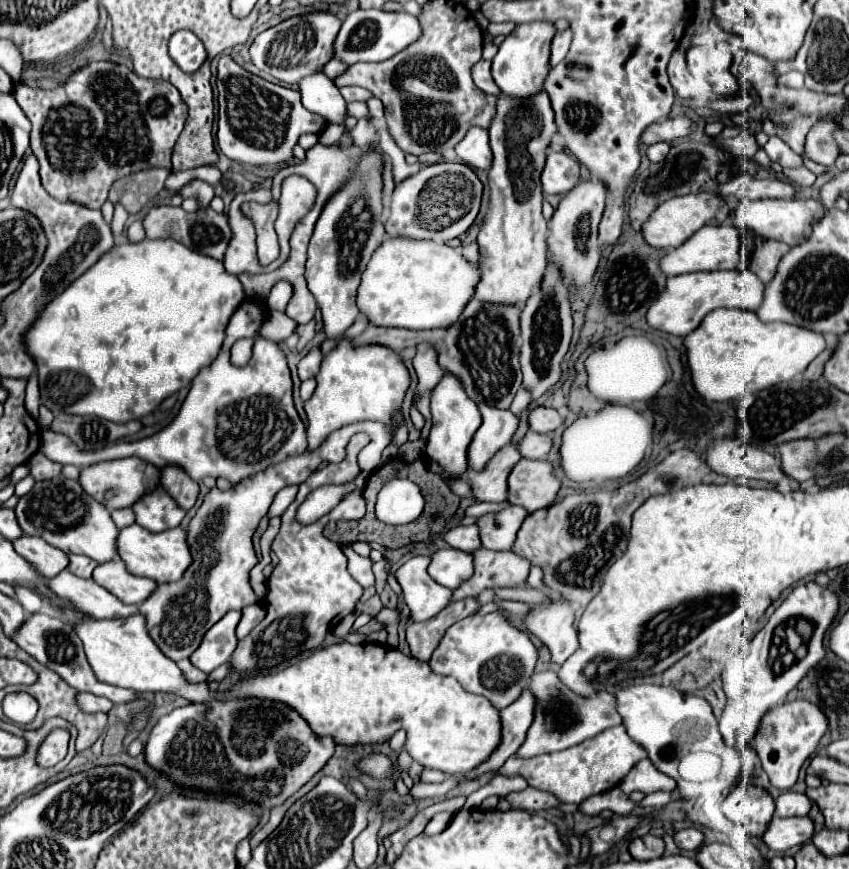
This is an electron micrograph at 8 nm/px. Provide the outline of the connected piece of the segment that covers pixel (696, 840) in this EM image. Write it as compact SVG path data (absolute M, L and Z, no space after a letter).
M688 827L688 829L678 831L674 835L674 839L680 849L698 849L704 843L704 833L696 827Z

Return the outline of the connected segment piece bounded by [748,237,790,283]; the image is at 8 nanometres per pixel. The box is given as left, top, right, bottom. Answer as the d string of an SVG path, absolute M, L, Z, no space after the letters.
M760 237L756 241L756 249L752 251L752 257L748 259L748 271L756 273L764 283L770 283L774 273L776 273L778 261L788 251L790 251L790 245L784 245L784 243L774 241L774 239Z

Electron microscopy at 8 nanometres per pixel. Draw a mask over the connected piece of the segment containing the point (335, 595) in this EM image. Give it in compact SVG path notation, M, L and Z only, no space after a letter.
M365 433L354 435L347 446L346 459L342 463L328 463L326 467L314 471L304 483L300 483L296 501L282 515L280 533L276 535L276 539L272 543L272 551L278 555L280 561L274 567L272 577L268 579L268 595L264 599L266 617L250 631L248 637L238 641L238 647L232 655L232 669L246 671L246 669L256 669L260 665L262 665L262 669L268 669L278 663L292 661L306 649L306 645L308 645L308 649L320 647L320 643L324 641L324 637L330 629L332 619L354 611L354 605L362 595L362 585L348 573L348 569L346 569L348 559L346 559L344 551L340 549L340 545L326 539L322 535L322 529L326 527L326 523L330 519L358 519L358 517L362 517L366 511L362 493L354 491L336 509L332 509L332 513L328 513L326 517L318 519L312 525L300 525L294 519L294 515L296 515L298 505L306 499L306 495L312 489L316 489L320 485L328 485L328 483L346 483L346 481L354 479L360 473L357 455L360 449L369 442L370 439Z

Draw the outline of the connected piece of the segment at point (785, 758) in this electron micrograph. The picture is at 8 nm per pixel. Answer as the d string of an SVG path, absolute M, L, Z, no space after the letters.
M802 699L778 705L776 709L764 715L760 729L754 737L754 745L760 755L762 769L770 777L770 783L774 789L788 791L796 783L802 763L816 751L820 737L826 733L828 729L826 723L828 723L826 715L820 709L816 709L814 703L808 703Z

